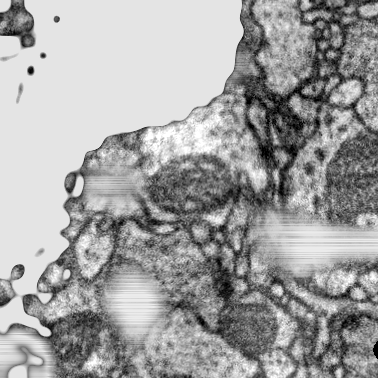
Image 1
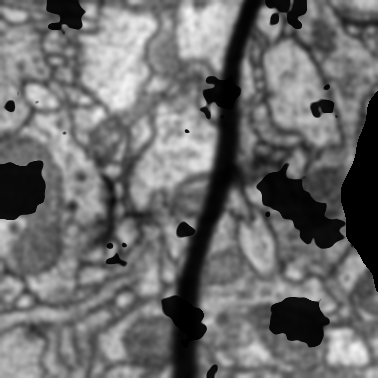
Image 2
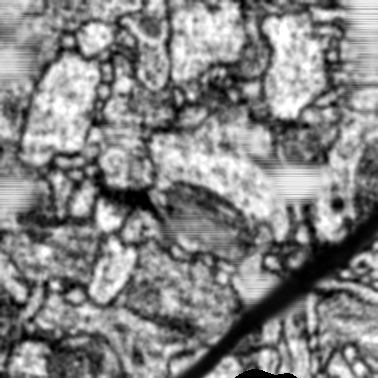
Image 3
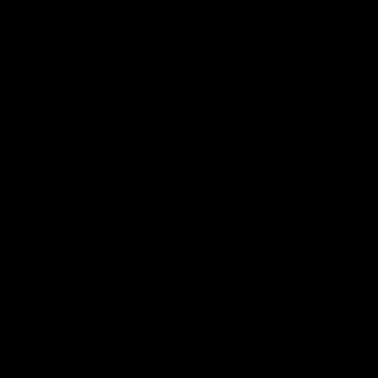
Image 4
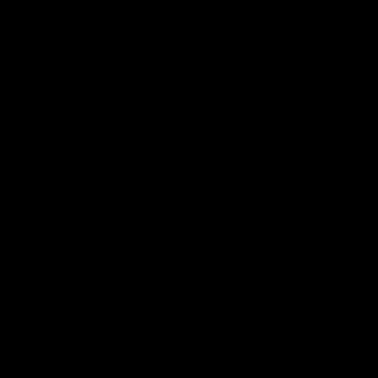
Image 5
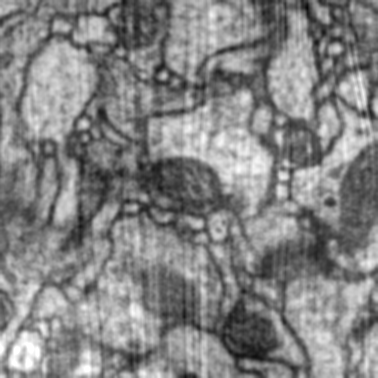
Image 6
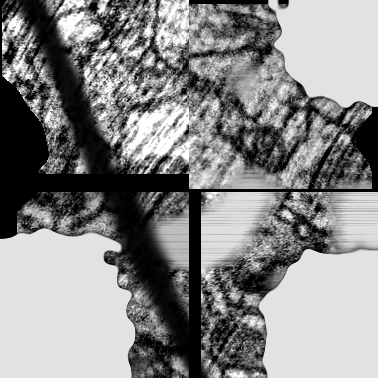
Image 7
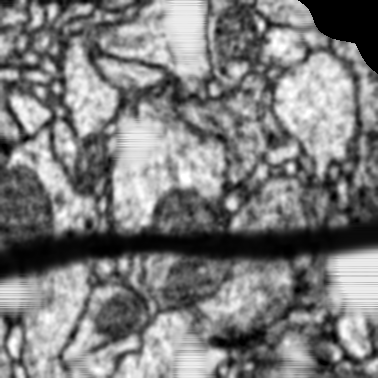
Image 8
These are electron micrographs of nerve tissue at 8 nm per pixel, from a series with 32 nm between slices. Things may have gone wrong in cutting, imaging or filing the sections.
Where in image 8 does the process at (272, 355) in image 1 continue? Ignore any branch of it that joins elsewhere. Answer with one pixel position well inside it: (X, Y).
(101, 362)

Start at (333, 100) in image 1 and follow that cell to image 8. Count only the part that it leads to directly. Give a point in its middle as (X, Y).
(25, 109)

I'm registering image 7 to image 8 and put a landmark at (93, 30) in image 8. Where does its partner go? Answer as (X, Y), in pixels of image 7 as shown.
(264, 24)

